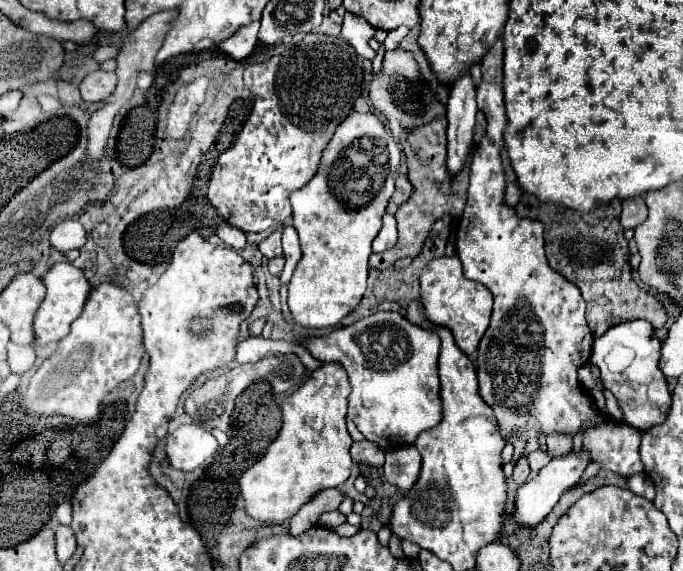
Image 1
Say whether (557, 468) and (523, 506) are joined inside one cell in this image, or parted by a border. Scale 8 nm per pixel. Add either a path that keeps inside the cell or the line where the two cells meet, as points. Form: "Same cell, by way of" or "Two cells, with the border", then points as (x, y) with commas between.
Same cell, by way of (545, 488)

